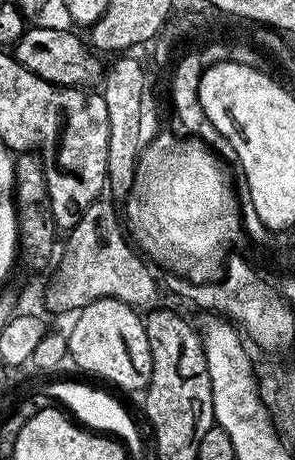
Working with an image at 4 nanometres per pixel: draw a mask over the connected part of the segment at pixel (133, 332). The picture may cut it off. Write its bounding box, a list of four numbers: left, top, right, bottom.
[66,297,152,391]

